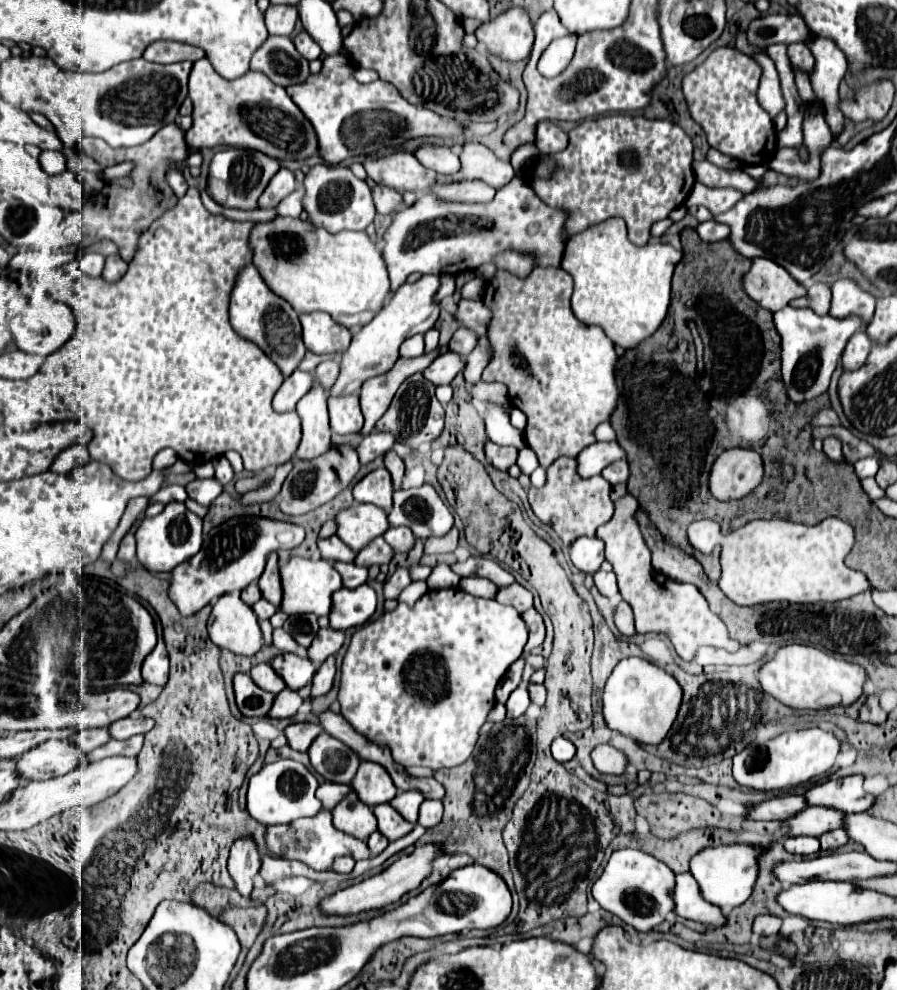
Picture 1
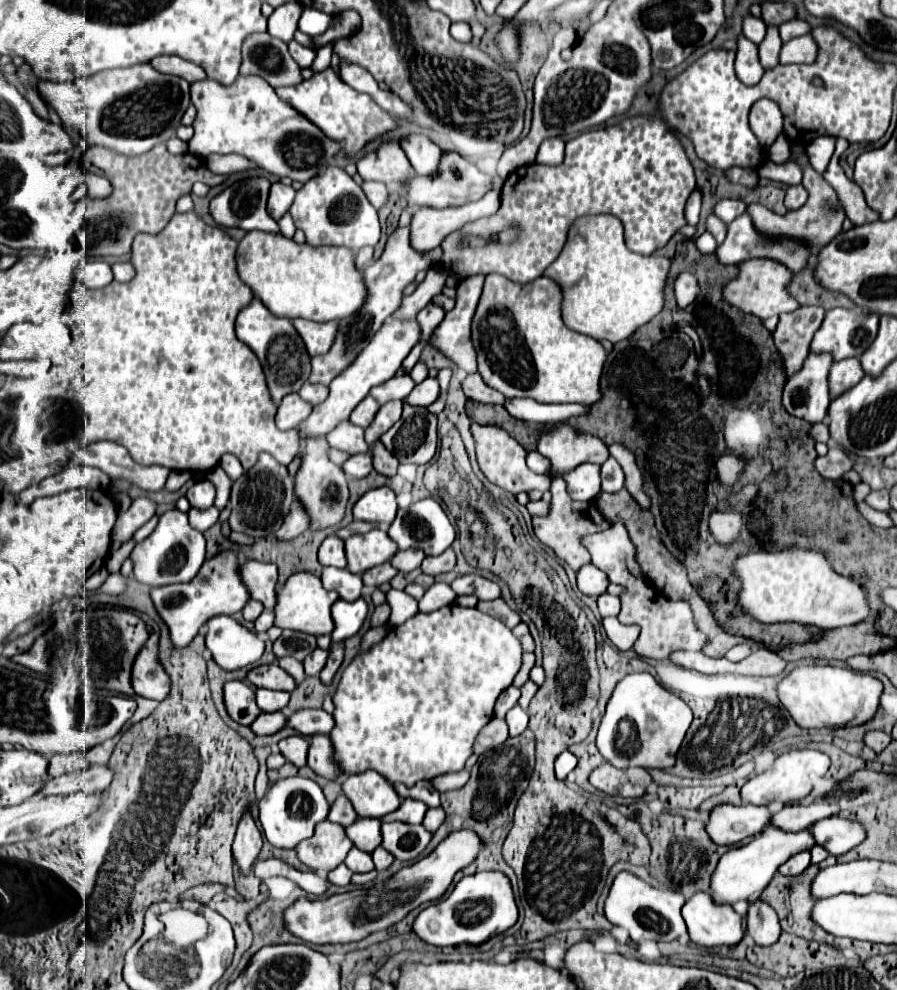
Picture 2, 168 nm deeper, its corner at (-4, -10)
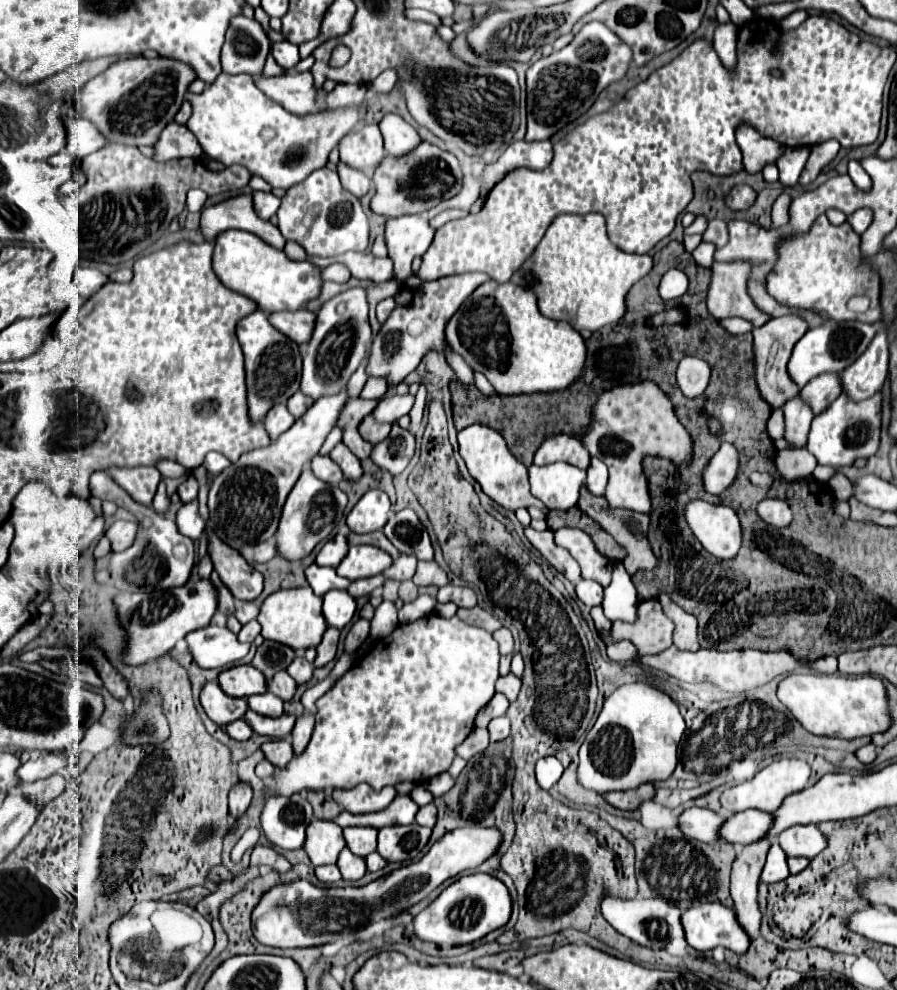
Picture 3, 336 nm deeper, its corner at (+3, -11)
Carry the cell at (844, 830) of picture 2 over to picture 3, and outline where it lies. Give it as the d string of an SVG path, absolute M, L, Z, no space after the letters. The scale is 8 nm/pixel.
M815 824L791 826L779 834L779 844L789 856L815 858L827 848L827 836Z

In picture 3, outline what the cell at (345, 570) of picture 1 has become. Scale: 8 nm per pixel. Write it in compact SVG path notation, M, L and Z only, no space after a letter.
M311 564L305 570L305 576L317 596L323 596L329 590L347 590L351 584L351 580L337 576L335 568L325 568L325 566L317 566L317 564Z

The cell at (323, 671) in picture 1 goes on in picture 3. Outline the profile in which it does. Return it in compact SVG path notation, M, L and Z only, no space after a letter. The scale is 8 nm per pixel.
M327 628L327 632L323 634L321 644L317 646L317 658L315 658L315 666L323 668L327 662L331 662L337 654L337 642L339 642L339 630Z

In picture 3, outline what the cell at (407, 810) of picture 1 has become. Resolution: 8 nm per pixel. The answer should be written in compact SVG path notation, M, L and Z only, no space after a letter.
M397 794L395 800L381 812L369 812L369 814L349 814L341 812L333 822L341 828L347 826L371 826L371 828L381 828L381 826L393 826L393 824L411 824L415 822L419 806L407 796L407 794Z

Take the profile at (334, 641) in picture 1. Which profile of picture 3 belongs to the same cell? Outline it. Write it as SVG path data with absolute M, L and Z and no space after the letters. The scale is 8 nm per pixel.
M297 656L297 658L289 664L287 672L289 672L289 676L295 678L297 684L303 684L303 682L307 682L307 680L311 678L311 674L313 674L313 664L307 662L303 656Z

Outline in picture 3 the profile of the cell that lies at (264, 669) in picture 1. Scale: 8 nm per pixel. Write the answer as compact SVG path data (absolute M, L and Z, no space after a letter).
M265 692L265 694L255 694L247 698L249 708L257 714L263 716L281 716L283 714L283 700L279 696L275 696L273 692Z

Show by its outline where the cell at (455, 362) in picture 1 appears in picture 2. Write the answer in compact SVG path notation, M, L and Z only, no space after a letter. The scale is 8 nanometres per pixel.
M424 379L422 383L418 383L408 397L404 397L404 403L408 405L416 405L416 407L428 407L438 399L438 381L436 379Z

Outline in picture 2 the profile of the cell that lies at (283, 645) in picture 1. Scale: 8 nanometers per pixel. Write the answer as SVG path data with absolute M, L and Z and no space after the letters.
M282 657L280 661L278 661L278 665L288 673L288 675L292 675L292 679L296 681L296 685L300 685L302 681L304 681L304 667L302 667L302 663L300 661L296 661L296 659L292 659L292 657Z

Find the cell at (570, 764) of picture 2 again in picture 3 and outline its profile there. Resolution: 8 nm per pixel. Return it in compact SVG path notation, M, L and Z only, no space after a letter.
M545 756L545 758L541 758L541 760L537 762L535 772L537 772L537 782L539 782L539 786L545 788L545 790L549 790L549 788L555 786L557 780L561 778L561 774L563 774L563 764L561 764L555 756Z

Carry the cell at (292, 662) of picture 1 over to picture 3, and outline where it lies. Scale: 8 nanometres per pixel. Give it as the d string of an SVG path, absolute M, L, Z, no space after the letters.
M235 666L219 674L219 686L225 694L249 698L251 694L267 692L265 676L253 666Z

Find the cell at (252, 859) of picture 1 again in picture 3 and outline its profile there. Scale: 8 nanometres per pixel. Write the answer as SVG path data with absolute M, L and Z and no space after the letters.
M239 782L231 792L229 792L229 816L239 818L245 814L245 810L249 808L253 798L253 790L249 784Z

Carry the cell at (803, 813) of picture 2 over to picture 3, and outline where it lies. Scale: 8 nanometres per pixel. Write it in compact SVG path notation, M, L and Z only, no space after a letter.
M745 810L727 820L721 828L721 838L739 846L739 844L753 844L767 836L773 828L775 814L765 810Z

